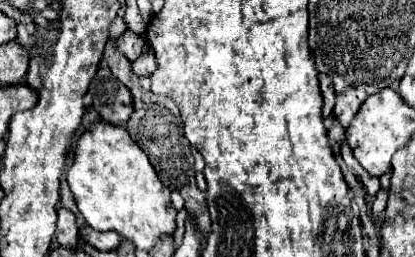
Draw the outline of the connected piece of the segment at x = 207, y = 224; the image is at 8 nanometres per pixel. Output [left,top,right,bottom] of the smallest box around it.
[103,17,211,235]

